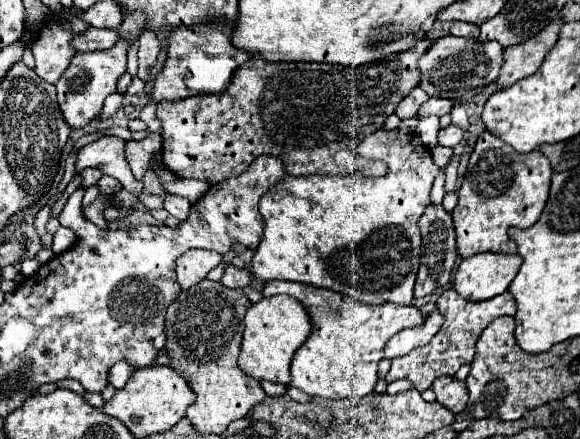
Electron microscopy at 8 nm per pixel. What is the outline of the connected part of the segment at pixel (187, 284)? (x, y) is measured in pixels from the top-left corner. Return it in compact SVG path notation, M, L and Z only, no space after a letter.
M190 249L176 263L176 275L182 289L190 289L208 277L208 273L222 261L222 255L206 249Z

